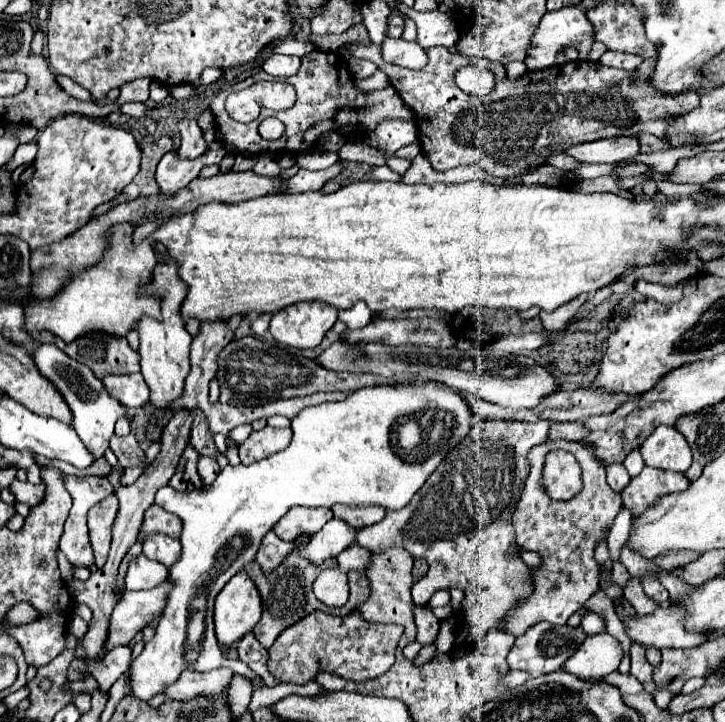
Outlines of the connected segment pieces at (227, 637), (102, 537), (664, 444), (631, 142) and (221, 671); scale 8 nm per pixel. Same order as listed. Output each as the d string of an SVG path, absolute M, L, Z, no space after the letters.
M245 571L237 573L215 599L215 633L227 647L249 633L261 619L261 597Z
M111 493L89 509L89 537L95 553L95 563L105 563L111 543L111 527L117 517L117 495Z
M659 425L651 437L639 447L645 465L667 469L667 471L687 471L691 465L691 449L687 439L669 425Z
M611 137L577 145L567 153L583 163L619 163L637 157L641 151L637 137Z
M219 667L207 673L199 671L185 671L177 683L165 689L165 695L169 699L179 701L191 701L195 697L221 697L221 693L229 691L229 681L233 677L233 671L227 667Z

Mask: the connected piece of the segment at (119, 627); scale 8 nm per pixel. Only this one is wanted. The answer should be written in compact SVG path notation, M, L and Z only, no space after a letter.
M165 583L149 591L127 591L113 609L109 621L107 649L129 643L141 629L145 629L151 621L161 617L161 605L165 605L165 593L169 593L169 585Z

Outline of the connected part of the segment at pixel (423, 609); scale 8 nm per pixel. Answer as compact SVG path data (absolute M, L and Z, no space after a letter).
M415 605L413 609L415 615L415 625L417 625L417 641L421 645L433 643L439 631L439 619L431 613L429 605Z

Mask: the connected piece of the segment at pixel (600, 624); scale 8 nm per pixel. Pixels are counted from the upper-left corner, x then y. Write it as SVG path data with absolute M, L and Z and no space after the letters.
M587 611L587 615L585 615L583 621L581 621L581 627L585 629L587 635L591 635L591 633L601 633L601 631L605 629L605 619L603 619L601 615L597 615L597 613Z

